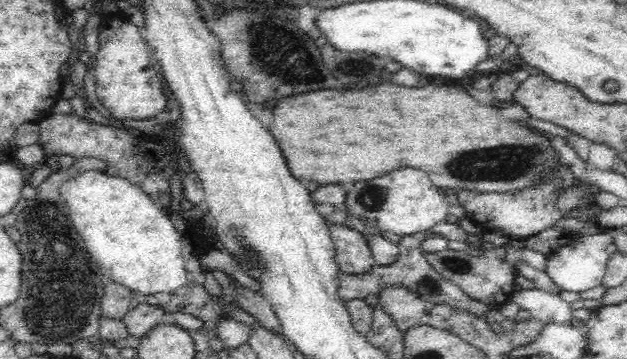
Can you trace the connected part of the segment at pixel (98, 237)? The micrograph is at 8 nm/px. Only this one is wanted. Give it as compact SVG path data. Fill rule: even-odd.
M96 169L79 173L75 178L67 180L60 186L60 192L70 210L71 220L83 239L84 248L87 248L88 254L91 254L105 276L131 291L153 295L157 292L178 292L190 282L189 273L185 269L187 256L169 214L163 214L155 201L139 186L126 178L109 176Z

